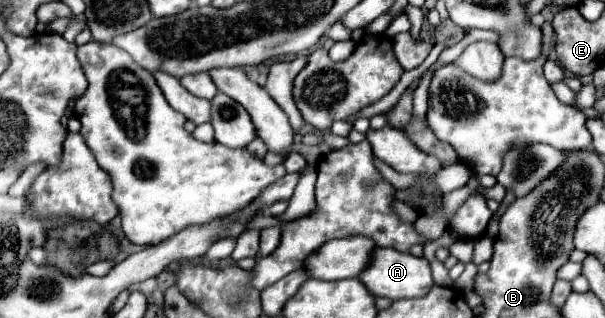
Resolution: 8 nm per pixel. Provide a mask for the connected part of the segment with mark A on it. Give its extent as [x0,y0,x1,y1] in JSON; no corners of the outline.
[360,248,434,300]

